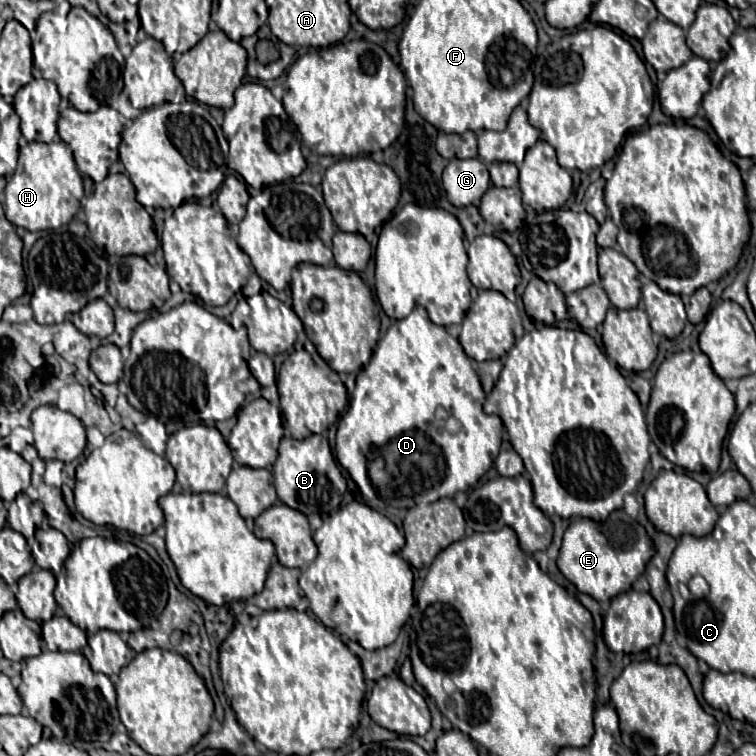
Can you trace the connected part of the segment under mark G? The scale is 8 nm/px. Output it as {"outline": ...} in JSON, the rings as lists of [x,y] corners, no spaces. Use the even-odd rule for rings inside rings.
{"outline":[[[455,158],[443,170],[443,186],[447,192],[447,200],[453,206],[463,208],[469,204],[477,204],[491,186],[491,180],[481,160]]]}

